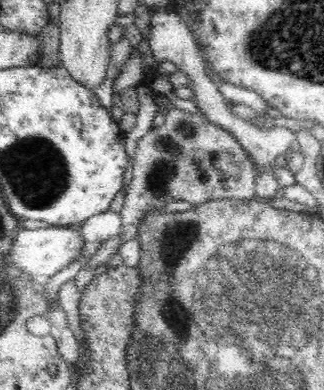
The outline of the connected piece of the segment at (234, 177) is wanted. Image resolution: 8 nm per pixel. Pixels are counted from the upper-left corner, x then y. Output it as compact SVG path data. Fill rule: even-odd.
M171 109L162 125L151 128L149 133L139 139L133 163L133 177L120 211L122 219L120 234L102 243L97 252L84 263L83 267L86 269L97 269L99 265L107 264L119 252L123 243L138 237L139 226L144 215L153 210L164 209L164 205L170 201L188 201L196 206L218 199L250 200L255 197L254 185L258 173L252 159L228 131L211 123L200 112L188 113Z

